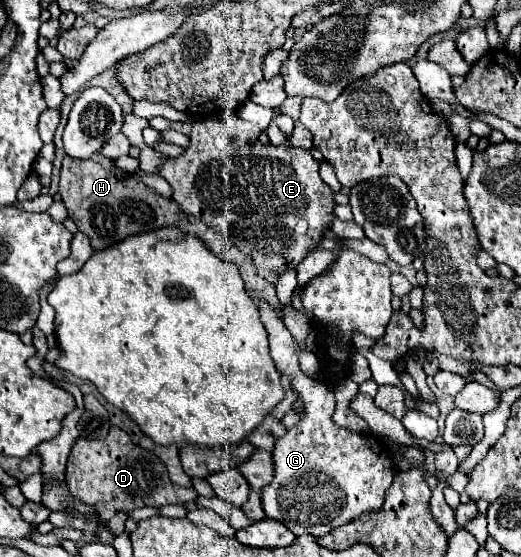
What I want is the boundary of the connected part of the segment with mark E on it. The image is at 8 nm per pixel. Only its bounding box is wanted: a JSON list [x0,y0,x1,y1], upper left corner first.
[149,113,337,283]

